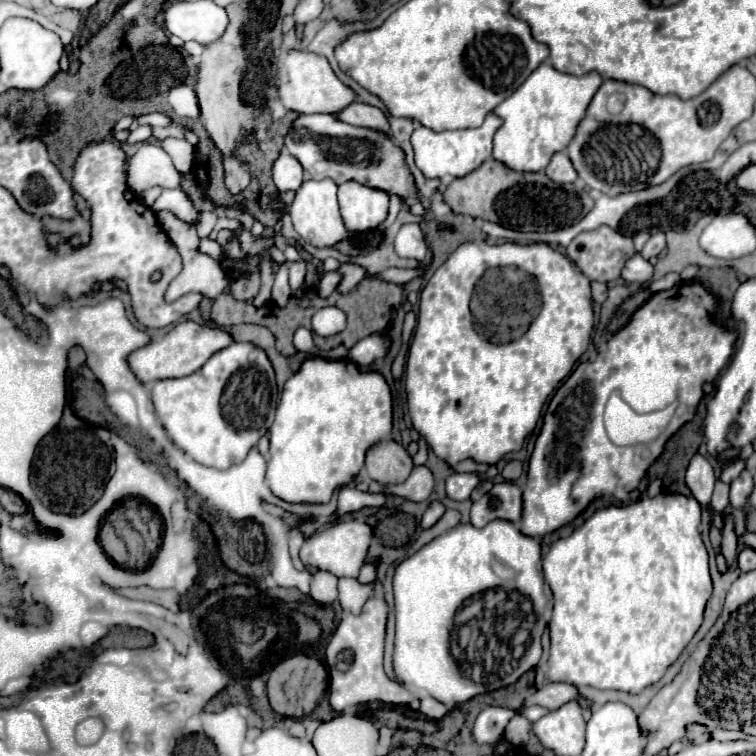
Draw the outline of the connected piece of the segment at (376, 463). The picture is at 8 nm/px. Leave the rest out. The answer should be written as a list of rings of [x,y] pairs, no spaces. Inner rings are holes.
[[[380,441],[366,453],[368,477],[382,485],[404,483],[414,463],[408,451],[396,441]]]

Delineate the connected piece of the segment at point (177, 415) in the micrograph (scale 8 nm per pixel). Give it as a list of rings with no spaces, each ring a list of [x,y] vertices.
[[[232,343],[214,353],[198,371],[180,379],[156,381],[150,389],[156,417],[170,439],[194,461],[228,469],[244,461],[248,451],[274,423],[278,407],[278,385],[274,367],[264,349],[254,343]]]

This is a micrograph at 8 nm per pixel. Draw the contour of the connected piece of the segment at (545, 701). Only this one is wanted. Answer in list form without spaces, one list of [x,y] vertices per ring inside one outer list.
[[[546,683],[544,689],[536,691],[534,695],[530,695],[526,699],[526,705],[542,705],[542,707],[548,707],[548,709],[560,709],[568,701],[580,701],[588,709],[596,707],[594,701],[582,697],[578,687],[574,687],[570,683]]]

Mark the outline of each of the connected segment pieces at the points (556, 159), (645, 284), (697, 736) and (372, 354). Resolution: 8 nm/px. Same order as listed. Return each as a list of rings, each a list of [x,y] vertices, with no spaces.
[[[560,151],[552,157],[550,165],[546,167],[546,175],[556,183],[574,183],[578,177],[578,173],[572,167],[572,161],[568,159],[566,151]]]
[[[640,255],[628,259],[628,265],[624,265],[622,269],[622,279],[626,283],[640,283],[642,289],[648,289],[654,277],[654,265],[646,259],[642,259]]]
[[[690,725],[688,727],[688,739],[694,743],[702,743],[708,739],[708,729],[702,725]]]
[[[374,333],[372,337],[364,337],[364,341],[358,341],[350,353],[348,359],[356,361],[356,365],[360,367],[368,367],[374,359],[384,357],[388,351],[388,341],[382,339],[378,333]]]

